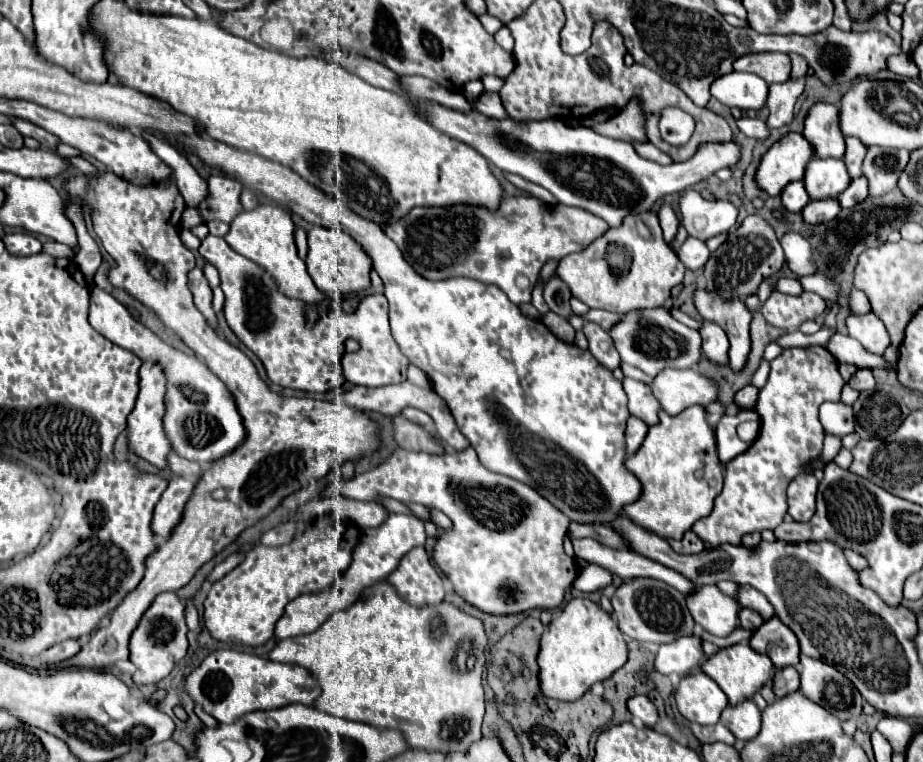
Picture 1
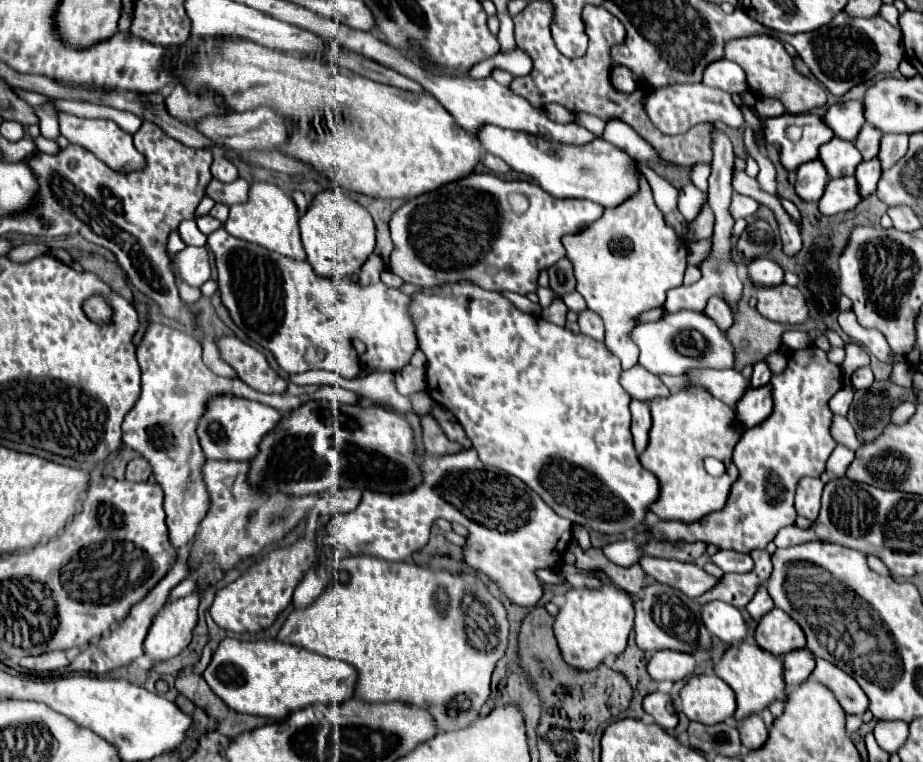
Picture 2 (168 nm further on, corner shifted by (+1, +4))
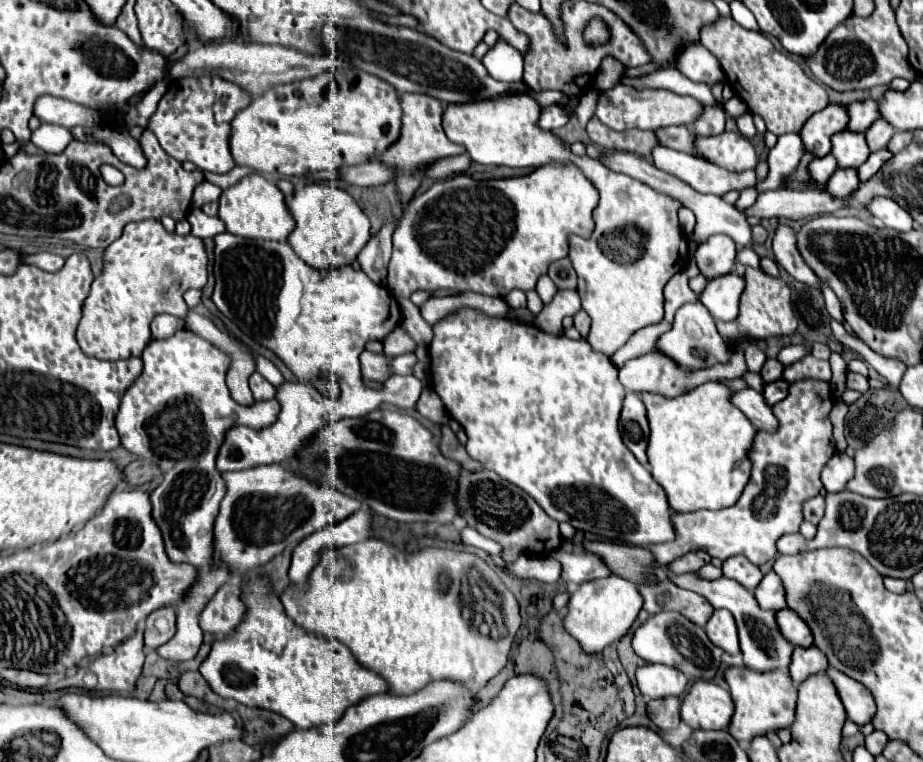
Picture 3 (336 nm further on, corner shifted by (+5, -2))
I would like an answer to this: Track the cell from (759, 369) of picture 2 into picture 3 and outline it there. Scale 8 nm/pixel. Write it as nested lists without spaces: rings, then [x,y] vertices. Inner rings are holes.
[[[767,359],[763,369],[761,369],[761,377],[765,383],[771,383],[771,381],[779,381],[781,375],[783,375],[783,365],[777,361],[777,359]]]

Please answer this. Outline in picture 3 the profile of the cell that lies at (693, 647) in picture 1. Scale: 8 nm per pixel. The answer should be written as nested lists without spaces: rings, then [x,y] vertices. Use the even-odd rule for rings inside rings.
[[[643,665],[637,669],[637,687],[647,699],[663,699],[679,695],[687,687],[687,677],[667,665]]]

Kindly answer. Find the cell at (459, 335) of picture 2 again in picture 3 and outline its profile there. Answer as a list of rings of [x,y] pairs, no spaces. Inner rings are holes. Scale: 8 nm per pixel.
[[[461,309],[459,313],[445,317],[443,321],[433,325],[433,331],[435,331],[435,337],[429,347],[433,389],[443,399],[449,415],[465,427],[467,437],[469,437],[467,453],[473,459],[481,461],[485,465],[485,469],[495,471],[505,481],[521,487],[525,493],[529,493],[543,507],[543,511],[549,517],[557,519],[559,523],[567,521],[575,529],[593,533],[597,537],[605,537],[609,541],[619,541],[619,543],[631,543],[631,545],[639,545],[639,547],[649,547],[655,543],[667,543],[667,541],[675,539],[675,527],[671,521],[673,513],[667,503],[667,495],[665,495],[663,487],[653,479],[649,469],[645,469],[633,457],[633,453],[623,445],[623,441],[619,437],[619,413],[621,413],[621,403],[625,397],[625,387],[619,383],[617,369],[615,369],[615,365],[611,365],[611,359],[607,355],[591,351],[587,341],[573,341],[565,335],[549,335],[537,327],[519,325],[519,323],[513,323],[505,317],[487,317],[487,315],[473,311],[473,309]]]

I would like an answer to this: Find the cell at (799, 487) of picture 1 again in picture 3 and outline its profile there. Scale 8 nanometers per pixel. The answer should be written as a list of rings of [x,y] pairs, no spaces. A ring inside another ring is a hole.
[[[821,495],[813,497],[811,501],[807,501],[807,505],[803,505],[803,513],[805,513],[805,521],[811,521],[813,525],[817,525],[823,517],[825,511],[825,499]]]

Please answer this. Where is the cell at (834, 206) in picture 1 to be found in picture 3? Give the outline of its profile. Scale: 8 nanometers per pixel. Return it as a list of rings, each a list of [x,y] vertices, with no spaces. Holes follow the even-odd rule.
[[[837,169],[827,181],[827,191],[833,197],[851,197],[857,185],[857,169]]]

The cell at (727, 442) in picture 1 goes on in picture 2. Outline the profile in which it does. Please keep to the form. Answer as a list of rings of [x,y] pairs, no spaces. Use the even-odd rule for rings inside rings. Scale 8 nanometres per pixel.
[[[759,387],[759,389],[747,389],[745,395],[735,405],[735,423],[739,423],[739,429],[747,431],[763,423],[771,415],[773,403],[771,403],[771,387]]]

